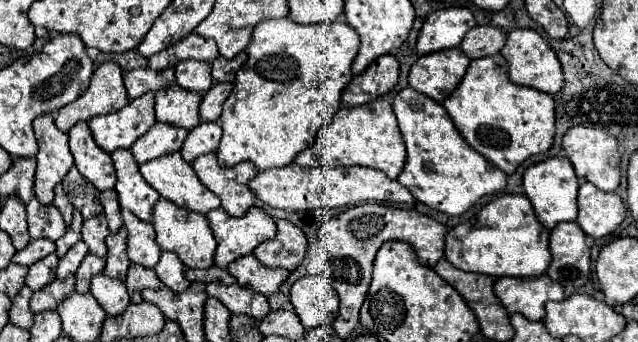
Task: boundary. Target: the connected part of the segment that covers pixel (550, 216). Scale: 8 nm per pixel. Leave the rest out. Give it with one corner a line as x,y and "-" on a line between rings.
547,158
539,164
529,166
523,174
523,188
543,226
553,228
559,222
573,222
577,218
579,182
569,158

